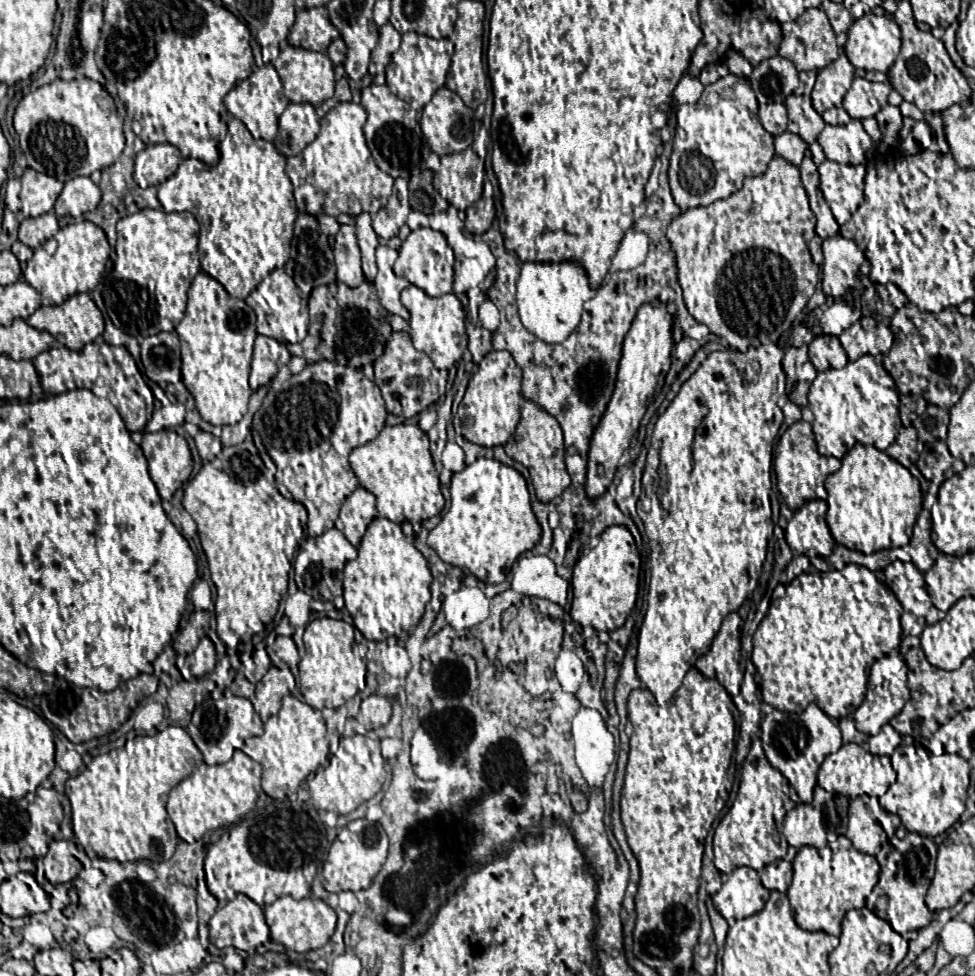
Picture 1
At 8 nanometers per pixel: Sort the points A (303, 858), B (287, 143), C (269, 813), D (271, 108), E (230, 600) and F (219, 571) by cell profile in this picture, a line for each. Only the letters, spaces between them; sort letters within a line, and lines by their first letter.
A C
B
D
E F

